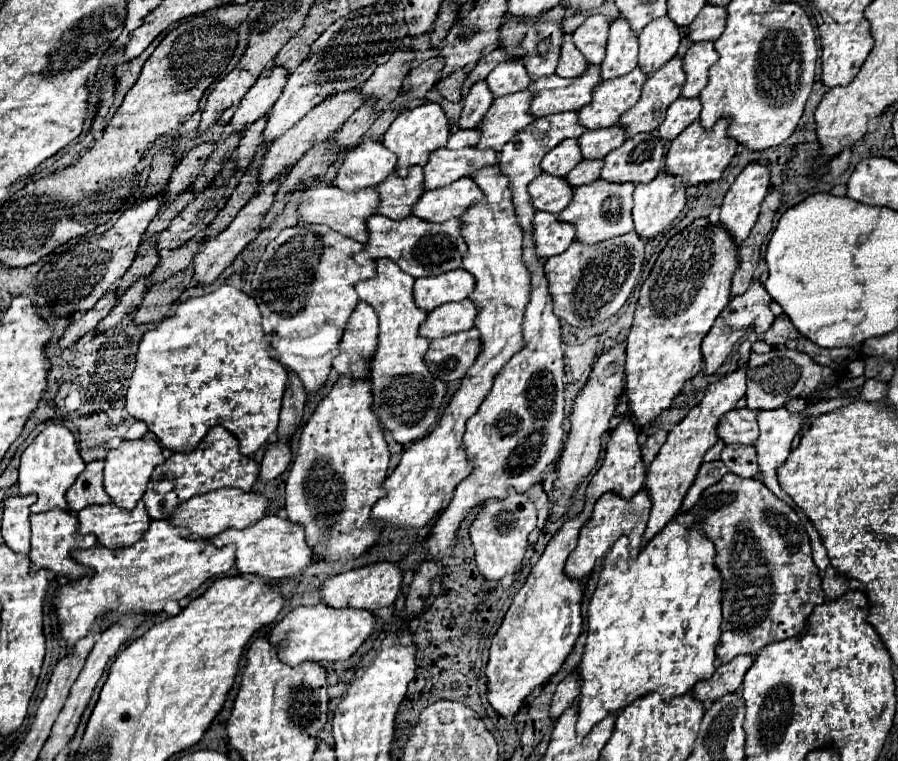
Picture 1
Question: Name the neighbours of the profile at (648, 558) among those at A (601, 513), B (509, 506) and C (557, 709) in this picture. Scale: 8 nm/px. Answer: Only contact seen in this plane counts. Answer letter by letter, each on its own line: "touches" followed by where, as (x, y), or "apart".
A: touches (627, 546)
B: apart
C: touches (578, 686)

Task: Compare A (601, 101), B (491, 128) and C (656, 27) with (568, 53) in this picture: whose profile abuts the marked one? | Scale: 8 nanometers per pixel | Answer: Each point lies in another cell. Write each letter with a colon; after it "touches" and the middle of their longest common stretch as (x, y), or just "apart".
A: apart
B: apart
C: apart

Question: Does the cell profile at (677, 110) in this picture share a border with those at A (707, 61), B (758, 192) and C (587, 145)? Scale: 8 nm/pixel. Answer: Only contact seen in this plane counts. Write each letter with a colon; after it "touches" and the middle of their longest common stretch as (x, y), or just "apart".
A: touches (689, 97)
B: apart
C: apart

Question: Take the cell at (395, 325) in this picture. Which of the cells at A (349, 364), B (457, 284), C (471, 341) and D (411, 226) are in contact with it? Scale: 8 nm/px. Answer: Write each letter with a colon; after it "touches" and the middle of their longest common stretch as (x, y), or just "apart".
A: touches (378, 330)
B: touches (414, 299)
C: touches (428, 366)
D: touches (397, 266)

